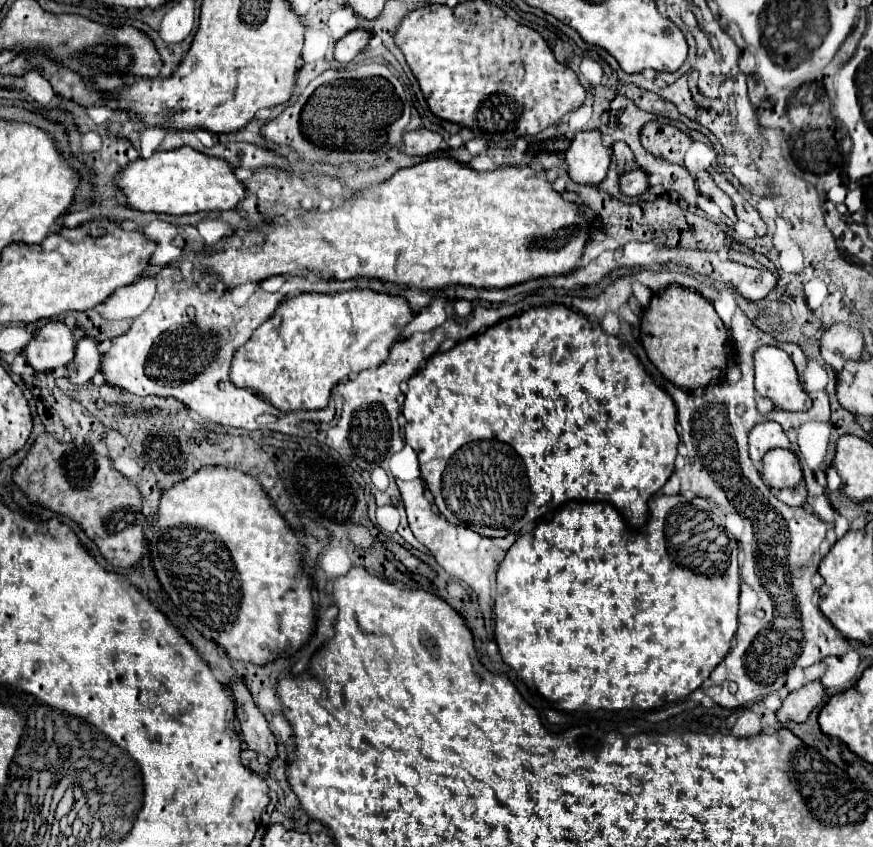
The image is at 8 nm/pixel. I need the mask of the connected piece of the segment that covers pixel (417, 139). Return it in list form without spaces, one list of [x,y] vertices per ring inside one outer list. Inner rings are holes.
[[[424,127],[416,129],[416,131],[408,131],[404,135],[404,153],[406,155],[428,157],[428,155],[438,153],[440,147],[442,147],[442,137]]]

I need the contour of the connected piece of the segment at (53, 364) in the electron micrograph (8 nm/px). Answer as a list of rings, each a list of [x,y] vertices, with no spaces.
[[[52,321],[38,329],[34,339],[26,345],[26,361],[36,371],[54,371],[72,363],[76,349],[74,327],[64,321]]]

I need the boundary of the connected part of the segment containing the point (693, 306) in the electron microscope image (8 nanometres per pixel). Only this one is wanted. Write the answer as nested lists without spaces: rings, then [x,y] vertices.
[[[676,285],[654,295],[642,317],[640,337],[656,369],[674,385],[690,391],[720,381],[724,369],[728,369],[730,357],[734,355],[728,341],[728,329],[718,317],[714,305],[702,295]]]

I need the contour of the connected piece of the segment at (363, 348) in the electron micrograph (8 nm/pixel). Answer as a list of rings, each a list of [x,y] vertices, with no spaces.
[[[352,289],[352,291],[344,291],[344,293],[330,293],[330,295],[324,295],[324,293],[300,293],[296,297],[290,297],[286,299],[278,311],[268,319],[268,323],[264,323],[262,327],[258,327],[254,331],[254,335],[250,337],[248,345],[240,347],[238,353],[234,355],[232,359],[232,369],[230,369],[230,379],[234,385],[238,387],[248,387],[252,391],[256,391],[258,395],[264,395],[264,399],[268,399],[272,405],[276,405],[276,409],[280,411],[298,411],[298,409],[320,409],[320,407],[326,407],[328,405],[328,399],[330,399],[330,391],[332,387],[350,375],[350,371],[354,373],[360,373],[364,369],[370,369],[370,367],[380,367],[386,359],[388,359],[388,353],[390,353],[390,347],[394,343],[398,343],[404,335],[404,329],[406,325],[412,323],[412,309],[408,305],[408,301],[404,301],[404,297],[396,297],[396,295],[386,295],[386,293],[376,293],[372,289]]]

